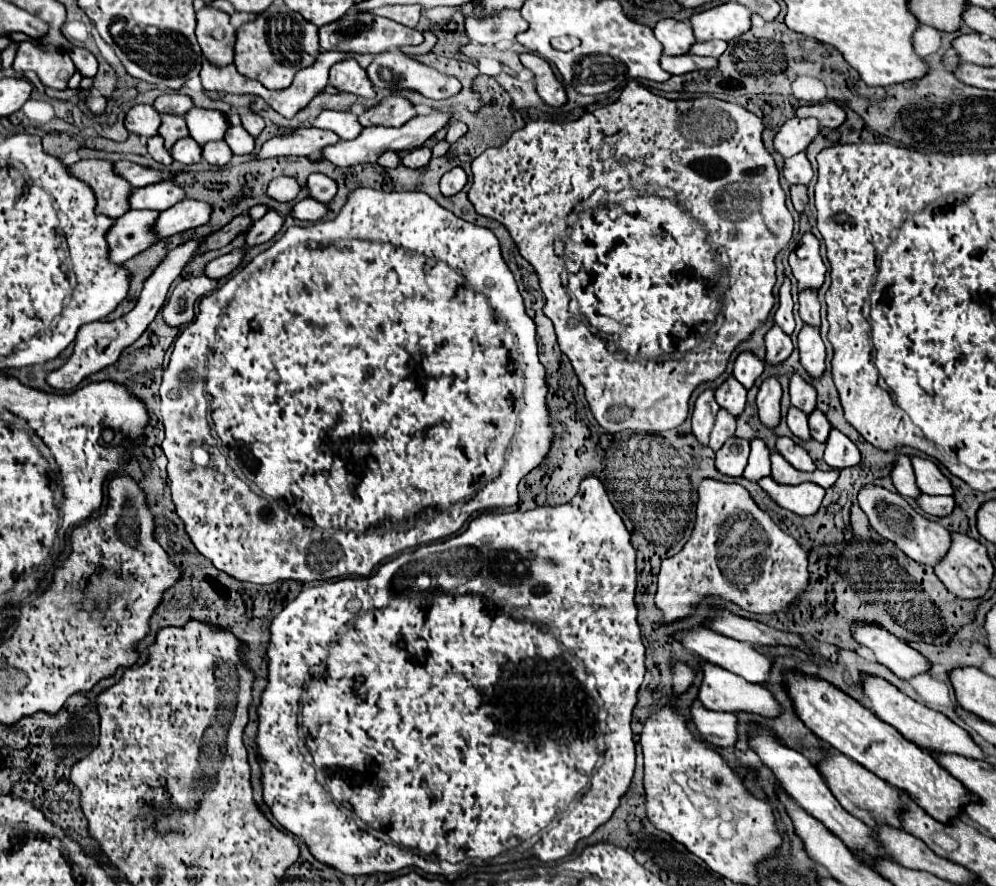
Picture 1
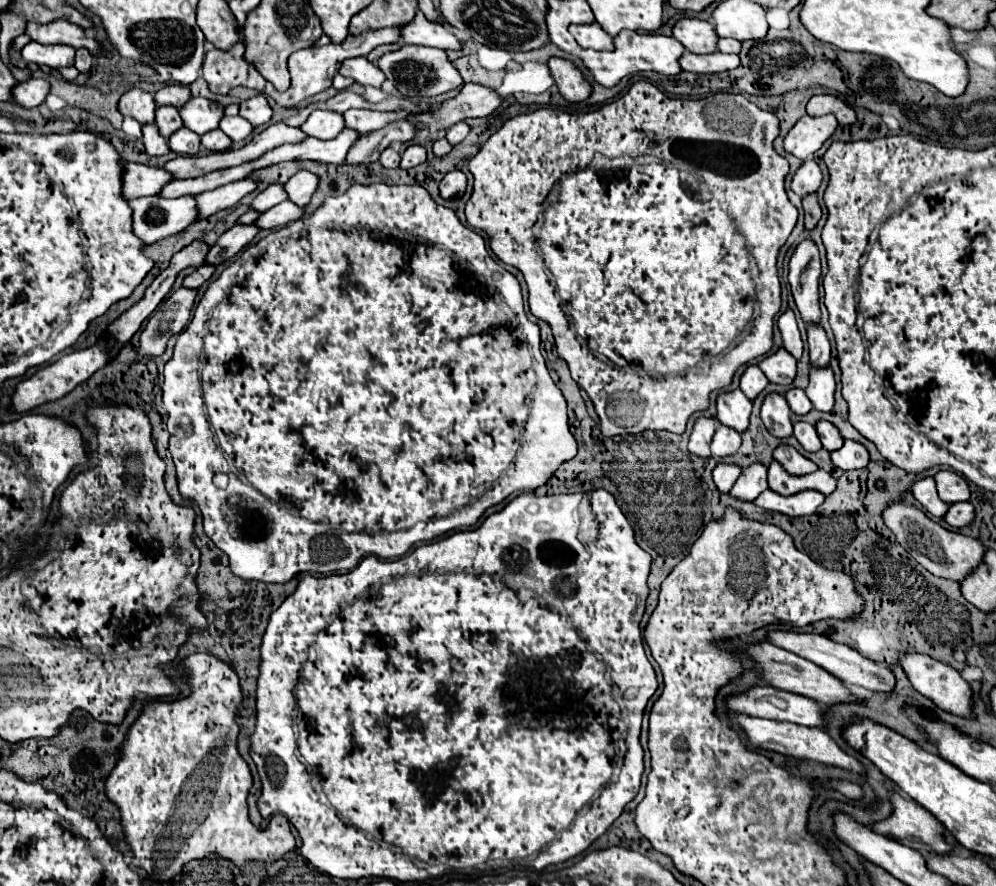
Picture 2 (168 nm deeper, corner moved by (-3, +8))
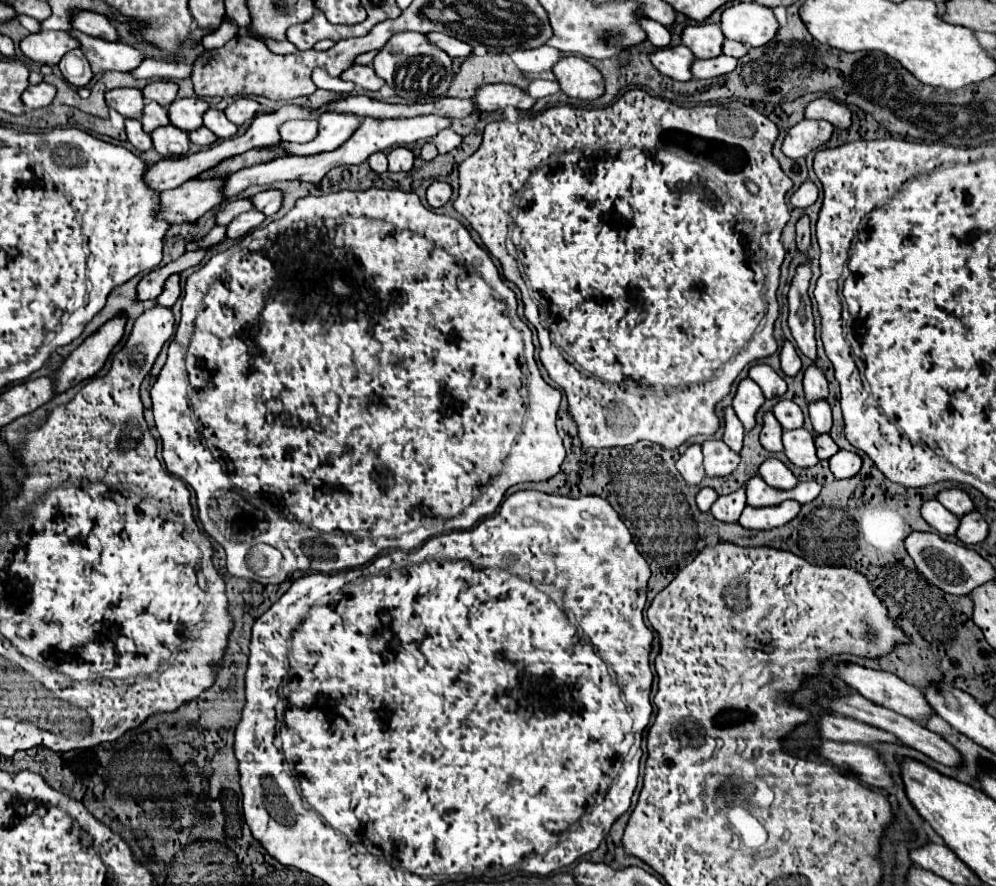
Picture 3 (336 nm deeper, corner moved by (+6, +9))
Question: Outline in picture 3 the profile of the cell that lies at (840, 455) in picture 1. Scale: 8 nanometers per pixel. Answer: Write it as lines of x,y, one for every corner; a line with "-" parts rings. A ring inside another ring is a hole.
839,449
829,459
829,467
831,467
831,473
837,479
847,479
847,477
853,477
855,473
859,473
859,469
861,469
861,457
857,453
853,453
853,451

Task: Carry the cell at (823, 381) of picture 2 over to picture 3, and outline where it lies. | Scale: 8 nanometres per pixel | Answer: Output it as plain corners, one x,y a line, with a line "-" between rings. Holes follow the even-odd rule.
825,399
809,403
809,417
811,417
811,423
813,423
815,435
829,433
829,429
831,429
831,407

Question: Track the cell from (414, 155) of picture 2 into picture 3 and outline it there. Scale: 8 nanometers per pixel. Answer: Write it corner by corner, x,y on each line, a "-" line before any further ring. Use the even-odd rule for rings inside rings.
395,147
389,153
389,171
409,171
413,167
413,151
407,147

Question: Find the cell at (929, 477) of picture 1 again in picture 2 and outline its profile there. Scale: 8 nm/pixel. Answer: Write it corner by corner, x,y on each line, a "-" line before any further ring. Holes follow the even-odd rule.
942,470
942,472
936,474
934,480
936,480
936,486
938,486
938,494
946,504
970,500
970,490
968,490
968,484
962,476
958,476
950,470

